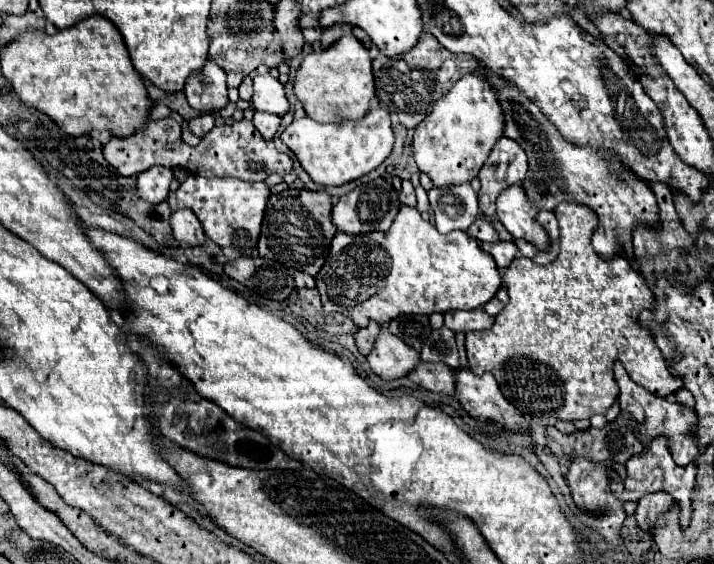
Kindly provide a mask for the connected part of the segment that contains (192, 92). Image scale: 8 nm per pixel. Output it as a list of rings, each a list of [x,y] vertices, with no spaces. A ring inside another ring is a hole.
[[[206,61],[206,65],[188,79],[184,93],[190,107],[198,113],[222,111],[228,105],[226,73],[214,61]]]

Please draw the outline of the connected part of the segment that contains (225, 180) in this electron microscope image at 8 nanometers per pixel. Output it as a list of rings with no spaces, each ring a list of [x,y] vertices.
[[[190,175],[176,191],[178,205],[188,207],[196,213],[196,217],[204,227],[204,233],[216,245],[232,247],[234,241],[240,239],[242,245],[236,243],[236,249],[242,249],[242,253],[246,255],[250,255],[252,249],[258,245],[268,195],[270,189],[262,181],[242,181],[238,177],[202,177],[202,175]]]

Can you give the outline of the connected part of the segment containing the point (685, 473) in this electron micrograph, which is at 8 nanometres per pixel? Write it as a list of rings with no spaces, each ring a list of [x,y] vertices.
[[[658,435],[652,439],[652,445],[642,451],[642,453],[636,453],[632,455],[628,461],[626,461],[626,479],[624,483],[620,485],[618,491],[614,491],[614,495],[620,499],[620,501],[638,501],[642,499],[646,493],[654,493],[654,491],[668,491],[674,501],[680,505],[682,509],[682,515],[680,515],[680,521],[682,521],[682,527],[686,527],[690,523],[690,517],[692,517],[692,489],[694,489],[694,477],[696,477],[696,463],[690,463],[686,467],[680,467],[674,463],[672,459],[672,453],[670,453],[670,447],[668,447],[668,439]]]

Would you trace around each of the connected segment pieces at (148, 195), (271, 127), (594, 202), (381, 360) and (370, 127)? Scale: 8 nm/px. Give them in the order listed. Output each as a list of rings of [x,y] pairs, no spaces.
[[[150,167],[146,171],[142,171],[140,175],[136,175],[136,185],[138,185],[138,193],[140,197],[148,199],[150,203],[160,203],[168,197],[168,189],[170,183],[174,179],[172,169],[166,167]]]
[[[256,111],[254,113],[254,127],[262,133],[262,137],[264,139],[272,139],[274,137],[274,133],[278,131],[278,127],[280,127],[280,117],[278,115],[272,115],[272,113],[262,113],[262,111]]]
[[[482,69],[482,77],[492,85],[498,103],[504,111],[504,135],[518,141],[528,153],[530,171],[524,179],[524,191],[532,205],[552,211],[560,201],[576,201],[588,205],[598,215],[598,227],[592,235],[592,247],[600,257],[612,257],[624,247],[632,253],[632,227],[638,223],[658,225],[658,205],[654,193],[634,177],[618,157],[604,159],[604,151],[592,145],[574,145],[560,135],[560,131],[540,113],[540,109],[508,79],[492,69]]]
[[[386,327],[380,329],[376,343],[368,355],[370,369],[382,379],[398,379],[414,369],[420,361],[418,351],[408,347],[400,337],[394,337]]]
[[[370,109],[362,119],[340,119],[334,123],[316,123],[310,117],[294,119],[280,139],[290,147],[296,155],[304,171],[312,177],[312,181],[320,185],[344,185],[354,181],[372,169],[376,169],[392,151],[394,133],[390,125],[390,115],[384,109]]]

